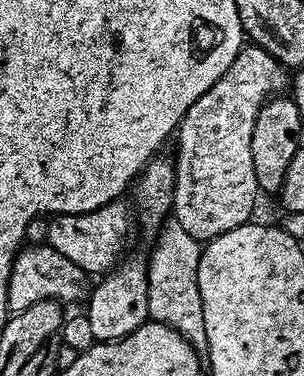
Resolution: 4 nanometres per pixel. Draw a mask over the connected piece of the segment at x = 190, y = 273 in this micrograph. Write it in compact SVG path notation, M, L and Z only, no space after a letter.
M170 221L156 235L153 255L147 258L149 268L149 317L175 328L198 352L207 351L207 332L203 328L203 304L199 296L197 269L203 249L179 224Z

